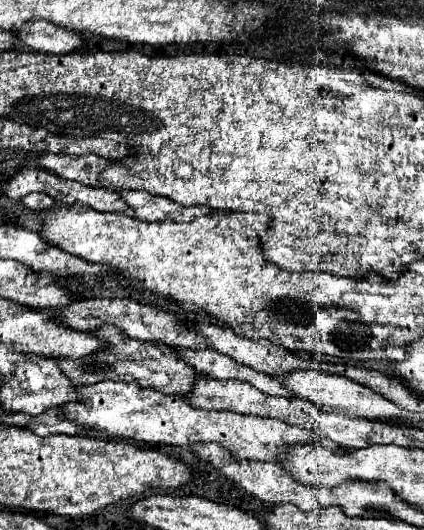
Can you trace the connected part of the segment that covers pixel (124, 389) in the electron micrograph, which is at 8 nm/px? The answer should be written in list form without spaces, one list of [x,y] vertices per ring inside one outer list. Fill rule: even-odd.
[[[104,380],[92,386],[78,386],[76,394],[80,396],[80,400],[62,406],[64,420],[80,424],[86,430],[106,434],[108,438],[176,446],[186,446],[194,442],[216,442],[232,450],[236,458],[256,458],[262,462],[272,462],[276,456],[276,448],[284,444],[328,444],[326,438],[322,438],[318,432],[306,432],[304,428],[288,426],[276,418],[242,416],[224,410],[198,410],[192,408],[182,396],[168,396],[156,392],[154,388],[140,388],[136,382],[126,384]]]

